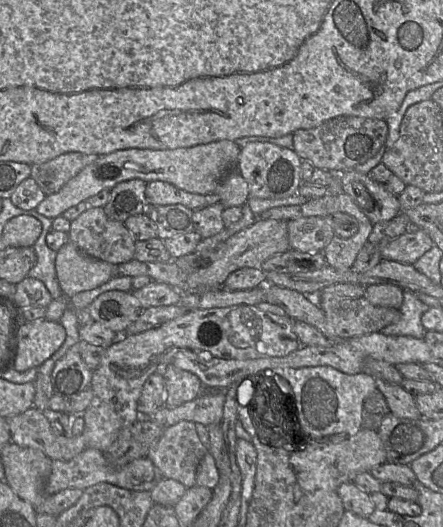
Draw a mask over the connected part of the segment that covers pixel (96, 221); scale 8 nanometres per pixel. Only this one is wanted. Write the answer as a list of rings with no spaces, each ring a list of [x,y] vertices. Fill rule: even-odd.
[[[89,207],[70,222],[69,242],[86,256],[120,265],[134,259],[135,239],[122,222],[110,219],[102,207]]]

